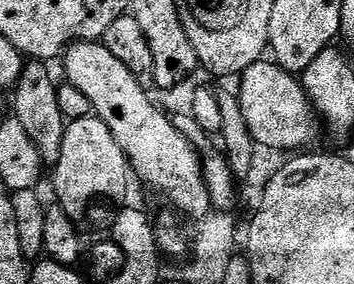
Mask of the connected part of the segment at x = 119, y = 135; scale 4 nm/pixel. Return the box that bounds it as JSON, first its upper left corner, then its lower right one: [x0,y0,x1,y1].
[62,41,213,220]

